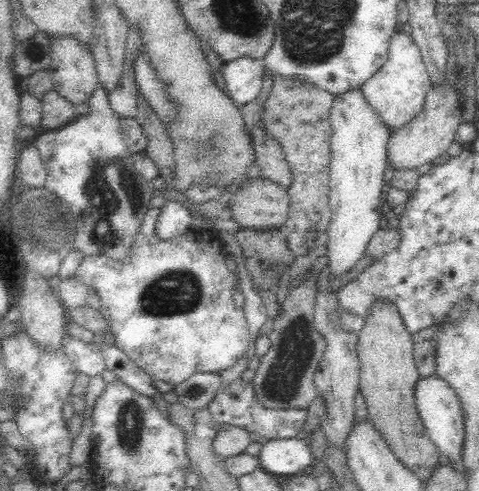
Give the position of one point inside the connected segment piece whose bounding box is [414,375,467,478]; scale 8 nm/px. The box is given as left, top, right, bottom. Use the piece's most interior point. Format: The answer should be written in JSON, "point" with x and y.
{"point":[438,406]}

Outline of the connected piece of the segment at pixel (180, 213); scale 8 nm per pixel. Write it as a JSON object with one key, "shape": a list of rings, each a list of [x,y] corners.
{"shape":[[[167,200],[161,207],[155,230],[158,238],[166,241],[183,236],[193,225],[190,215],[181,203]]]}

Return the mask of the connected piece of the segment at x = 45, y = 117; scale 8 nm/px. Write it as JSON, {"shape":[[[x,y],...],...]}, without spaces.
{"shape":[[[54,89],[41,98],[41,107],[40,125],[50,129],[58,129],[66,123],[73,122],[78,116],[74,104],[62,98]]]}

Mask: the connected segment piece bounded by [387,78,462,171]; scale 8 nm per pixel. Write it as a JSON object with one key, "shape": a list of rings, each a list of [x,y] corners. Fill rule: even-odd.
{"shape":[[[445,79],[442,84],[438,84],[438,86],[431,84],[428,88],[428,94],[424,98],[424,106],[416,114],[416,118],[412,118],[404,126],[395,129],[389,136],[387,163],[395,171],[404,170],[404,168],[408,170],[417,169],[422,164],[431,163],[434,158],[444,154],[450,144],[456,144],[454,136],[456,136],[456,130],[462,122],[462,107],[458,93],[452,89]]]}

